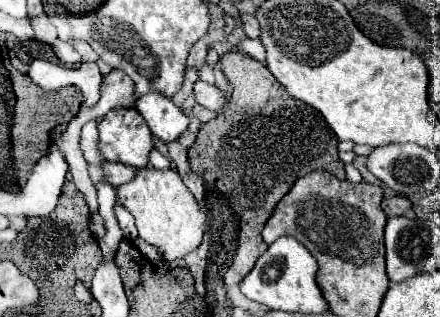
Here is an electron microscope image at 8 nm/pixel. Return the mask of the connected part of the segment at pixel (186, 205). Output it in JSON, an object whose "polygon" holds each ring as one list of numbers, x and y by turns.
{"polygon":[[145,166,137,170,139,172,135,172,131,182,117,186,117,202,133,214,139,238,157,246,167,262,185,258,187,252,201,244,207,224,205,214,199,210,193,194,187,190,181,176,173,168,157,170,153,166]]}

